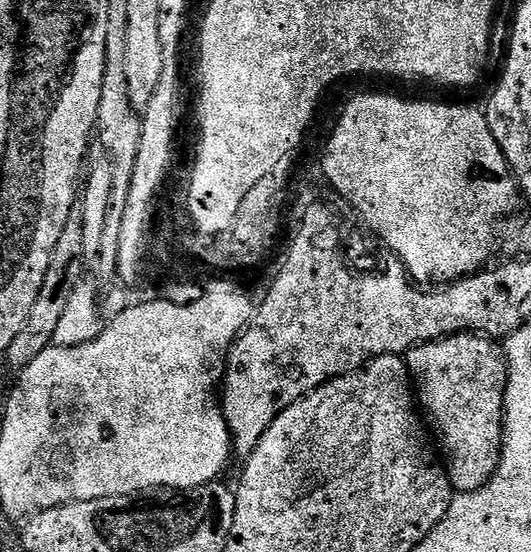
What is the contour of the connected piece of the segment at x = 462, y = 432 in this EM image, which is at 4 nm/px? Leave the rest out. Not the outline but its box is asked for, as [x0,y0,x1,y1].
[406,333,508,492]

